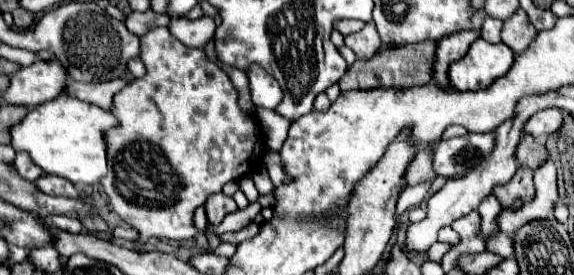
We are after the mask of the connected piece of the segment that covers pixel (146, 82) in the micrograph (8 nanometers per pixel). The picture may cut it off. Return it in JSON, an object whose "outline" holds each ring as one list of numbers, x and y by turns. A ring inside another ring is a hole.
{"outline":[[168,27,148,31,142,35,140,43,140,59,146,65,146,75,130,81,114,95,112,115,116,115,118,125,104,133,104,139,108,139,108,175,100,183,110,197,112,209,130,227,134,227,140,237,192,239,198,233,194,225,196,207,202,205,208,195,220,193,228,181,236,181,260,167,264,151,262,133,258,121,240,111,238,91,228,75,220,69,220,65,210,61,202,49,186,47,170,33],[118,185,132,189,138,199,124,199]]}

